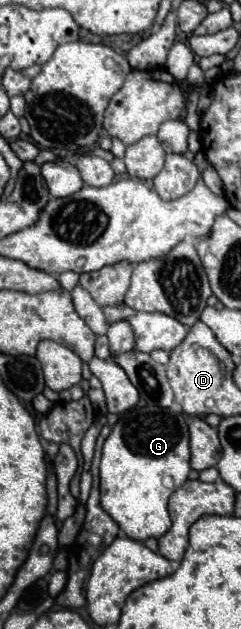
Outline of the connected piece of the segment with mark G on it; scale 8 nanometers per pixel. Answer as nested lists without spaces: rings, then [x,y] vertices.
[[[146,405],[142,409],[130,409],[112,427],[112,433],[104,441],[102,461],[100,461],[100,505],[120,529],[136,541],[146,541],[148,537],[162,537],[170,529],[168,497],[188,479],[190,473],[190,449],[188,449],[188,427],[182,413],[172,413],[170,409],[160,409]]]

